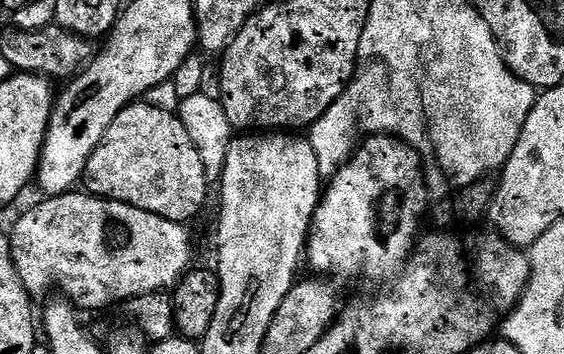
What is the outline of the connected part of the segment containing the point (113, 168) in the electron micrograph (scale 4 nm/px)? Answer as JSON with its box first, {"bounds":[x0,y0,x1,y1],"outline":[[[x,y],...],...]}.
{"bounds":[83,100,210,224],"outline":[[[147,100],[127,106],[106,128],[106,136],[88,157],[83,181],[88,182],[87,193],[97,198],[142,208],[185,224],[199,216],[210,189],[202,156],[198,156],[198,148],[194,148],[194,140],[190,140],[179,113],[158,108]]]}

